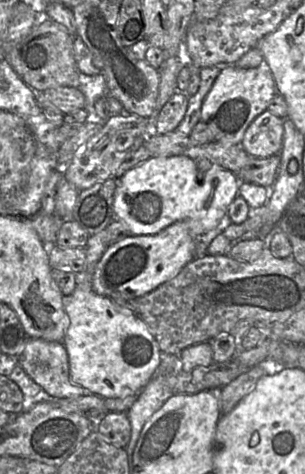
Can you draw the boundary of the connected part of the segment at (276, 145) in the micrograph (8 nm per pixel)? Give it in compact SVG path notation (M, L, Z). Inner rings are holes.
M265 110L246 129L241 146L250 156L268 158L280 153L283 135L284 119Z

